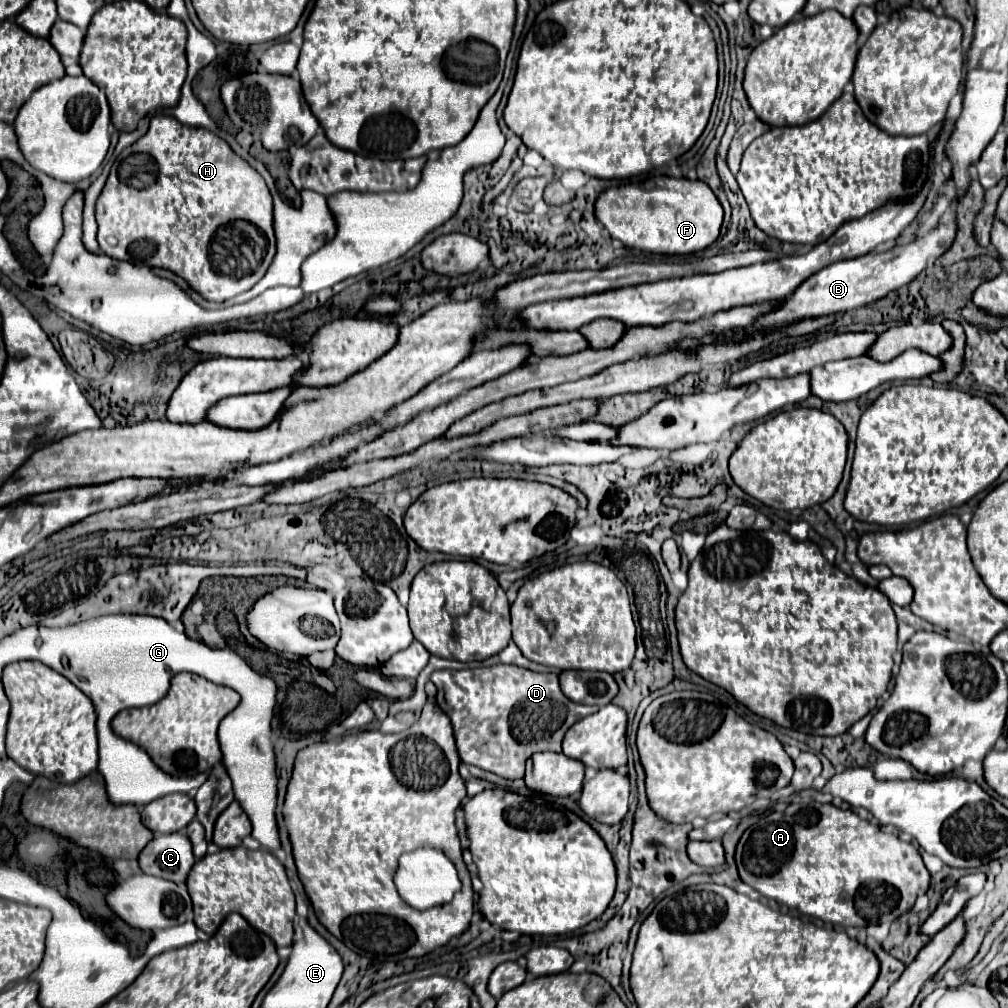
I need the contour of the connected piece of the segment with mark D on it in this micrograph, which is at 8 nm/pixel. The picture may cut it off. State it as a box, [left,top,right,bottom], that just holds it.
[430,664,596,778]

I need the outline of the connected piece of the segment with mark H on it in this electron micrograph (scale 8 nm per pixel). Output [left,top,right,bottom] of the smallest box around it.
[96,116,276,302]

